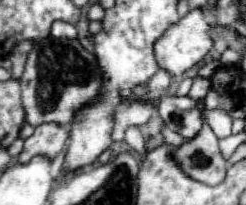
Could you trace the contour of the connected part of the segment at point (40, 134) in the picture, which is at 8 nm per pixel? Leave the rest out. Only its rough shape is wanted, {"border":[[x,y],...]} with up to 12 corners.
{"border":[[38,125],[24,141],[18,161],[34,155],[54,159],[70,141],[70,127]]}

